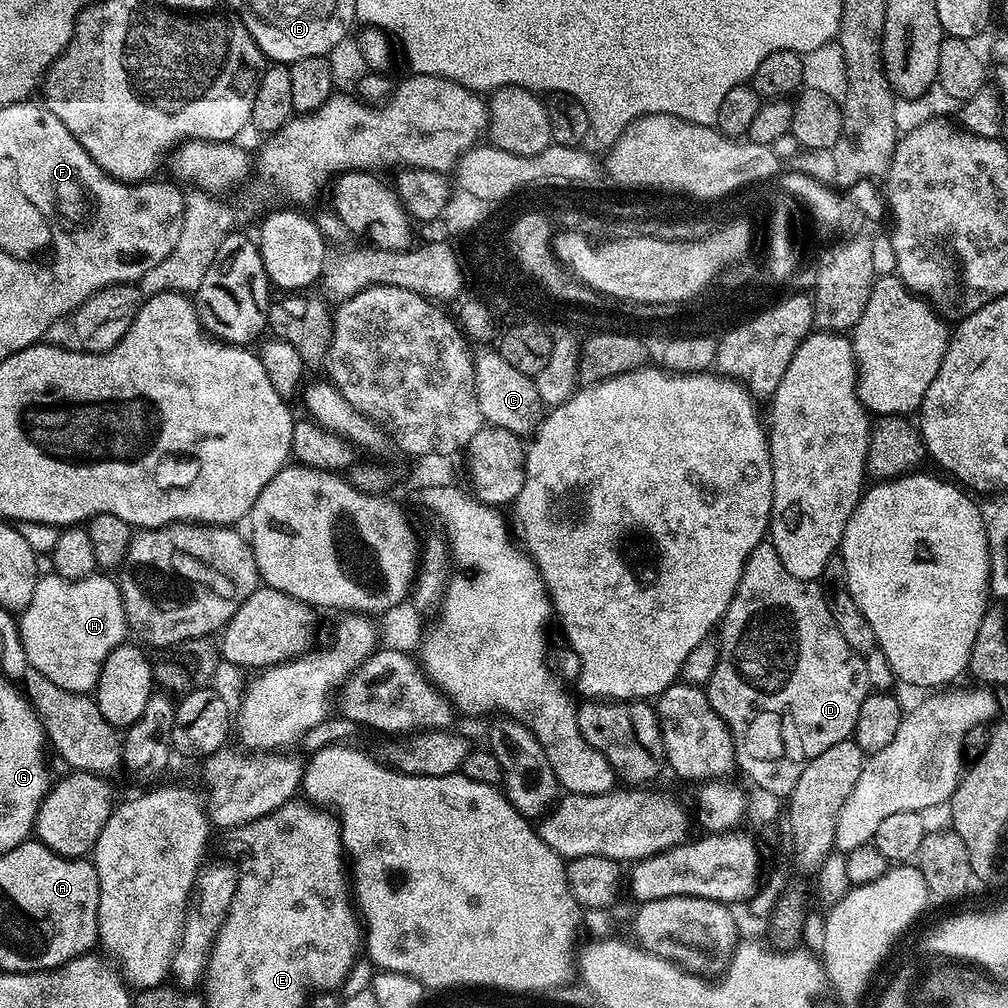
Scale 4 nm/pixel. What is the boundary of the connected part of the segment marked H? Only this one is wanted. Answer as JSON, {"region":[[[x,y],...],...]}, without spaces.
{"region":[[[55,574],[41,576],[30,602],[19,613],[20,645],[26,658],[62,690],[91,693],[102,662],[106,662],[110,650],[125,643],[124,635],[129,635],[119,583],[108,576],[111,575],[93,574],[81,580],[67,580]]]}

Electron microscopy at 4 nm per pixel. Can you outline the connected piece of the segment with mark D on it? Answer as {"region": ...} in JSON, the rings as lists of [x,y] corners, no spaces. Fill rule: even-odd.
{"region":[[[762,542],[758,546],[754,546],[754,550],[750,550],[750,554],[744,563],[742,578],[738,582],[734,598],[728,603],[728,608],[724,611],[723,621],[719,625],[718,647],[720,657],[718,658],[718,666],[714,666],[714,674],[708,679],[706,685],[710,706],[714,706],[714,710],[726,722],[726,726],[732,735],[737,769],[741,773],[744,771],[753,785],[768,790],[771,794],[781,798],[786,798],[791,794],[794,785],[798,783],[802,770],[806,770],[806,766],[810,762],[814,762],[814,758],[818,758],[818,754],[830,750],[830,746],[849,739],[855,733],[858,714],[862,710],[862,702],[870,695],[864,656],[855,652],[846,642],[846,638],[842,638],[842,630],[838,630],[836,617],[830,607],[830,600],[828,604],[823,590],[819,588],[820,586],[815,580],[794,578],[794,574],[790,574],[790,570],[786,570],[786,566],[782,566],[782,558],[778,558],[778,550],[774,550],[772,543]]]}

